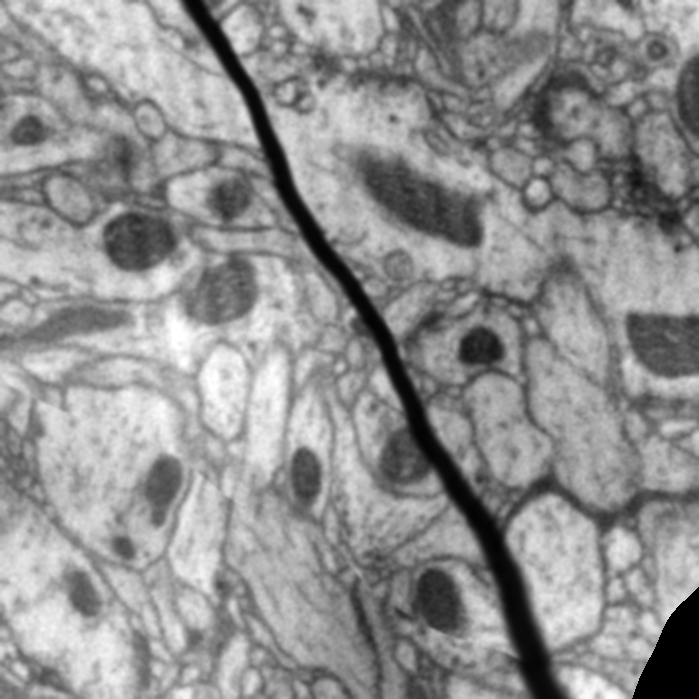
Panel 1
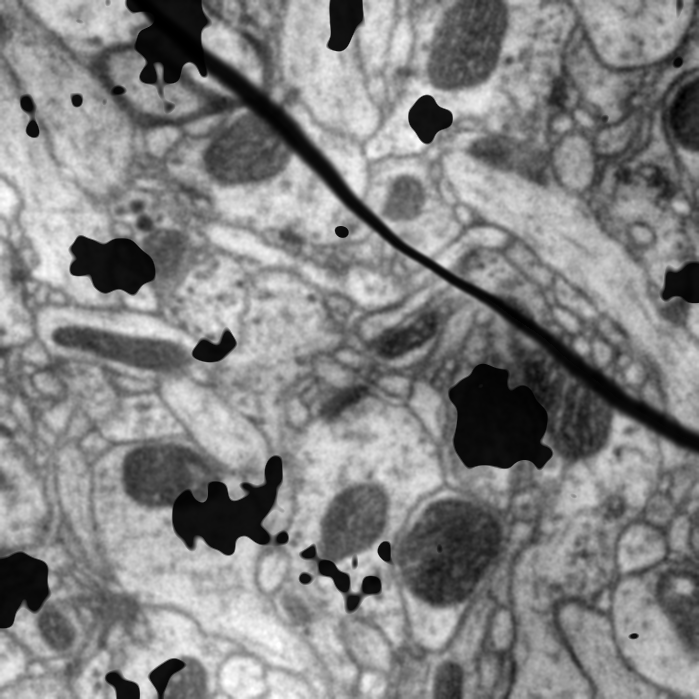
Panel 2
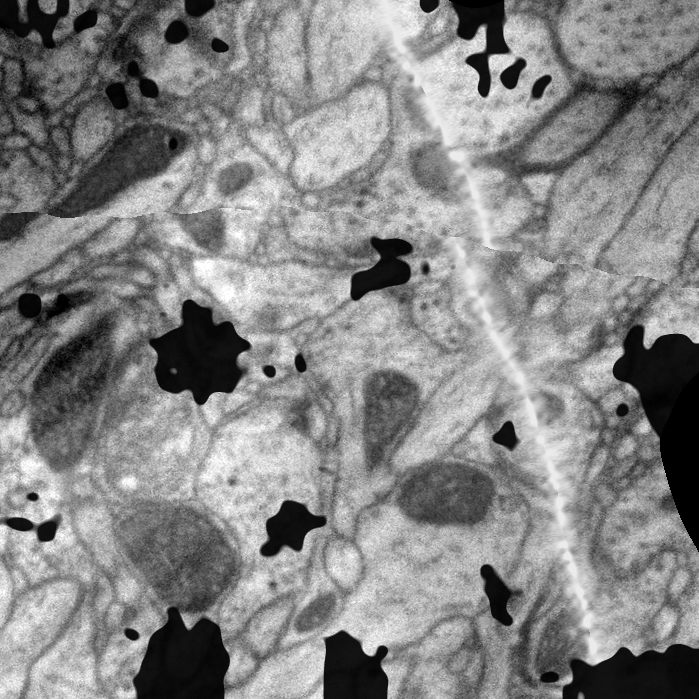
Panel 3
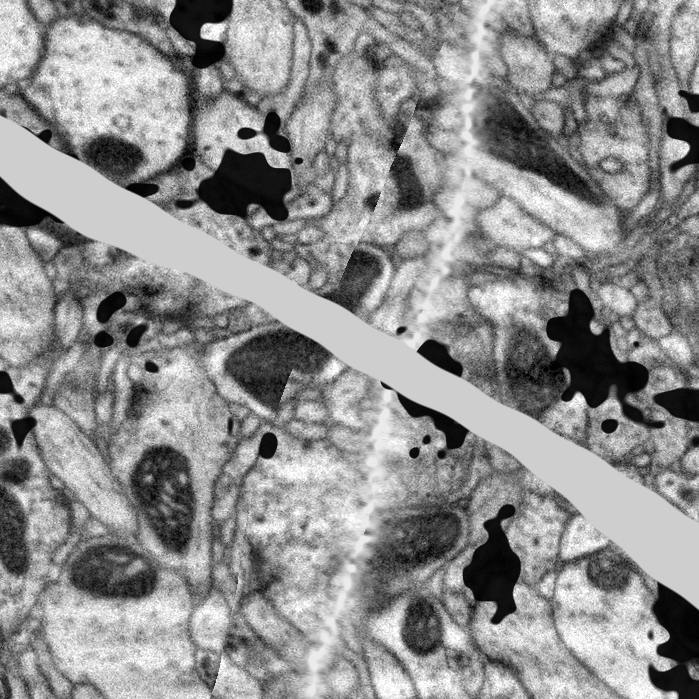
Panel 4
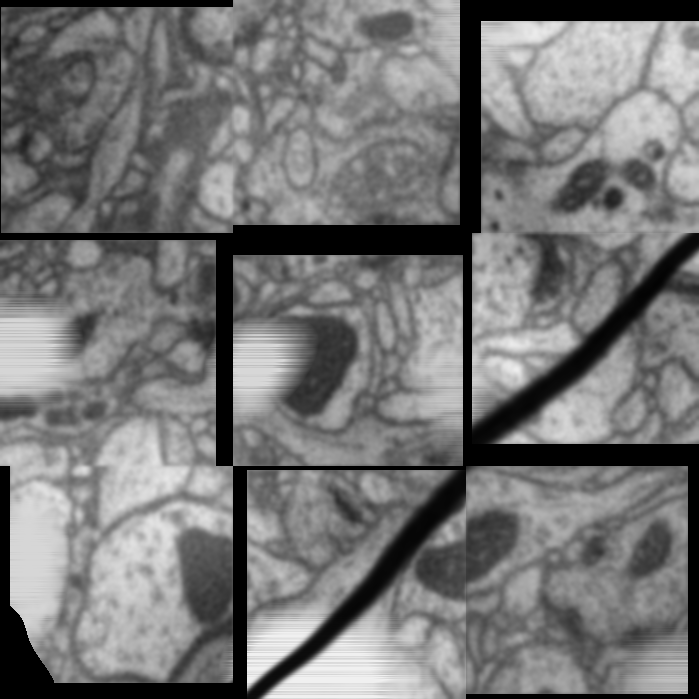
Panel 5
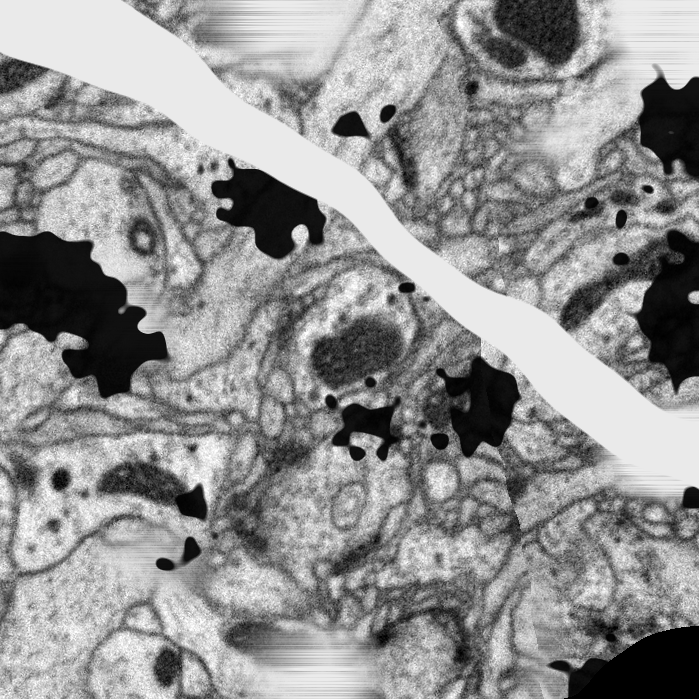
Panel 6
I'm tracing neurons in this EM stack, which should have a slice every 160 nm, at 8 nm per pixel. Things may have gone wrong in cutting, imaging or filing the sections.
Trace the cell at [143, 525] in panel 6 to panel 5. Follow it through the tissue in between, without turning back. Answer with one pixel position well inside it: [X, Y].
[563, 144]

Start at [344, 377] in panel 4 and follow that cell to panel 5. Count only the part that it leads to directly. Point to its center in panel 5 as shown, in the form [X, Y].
[328, 291]

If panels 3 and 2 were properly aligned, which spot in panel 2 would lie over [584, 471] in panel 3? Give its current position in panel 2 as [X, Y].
[48, 426]

